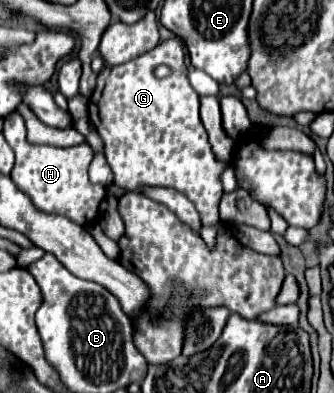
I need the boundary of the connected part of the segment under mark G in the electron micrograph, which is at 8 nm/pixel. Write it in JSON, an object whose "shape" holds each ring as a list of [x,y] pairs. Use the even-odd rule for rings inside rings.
{"shape":[[[168,39],[130,63],[106,67],[98,75],[98,87],[88,99],[90,121],[104,139],[106,161],[114,173],[116,187],[124,191],[172,187],[196,205],[204,225],[218,225],[220,233],[230,233],[218,217],[222,197],[220,173],[226,163],[214,159],[208,133],[198,115],[200,99],[192,85],[188,85],[186,73],[184,49],[178,39]],[[160,63],[172,67],[170,77],[154,77],[154,67]]]}

